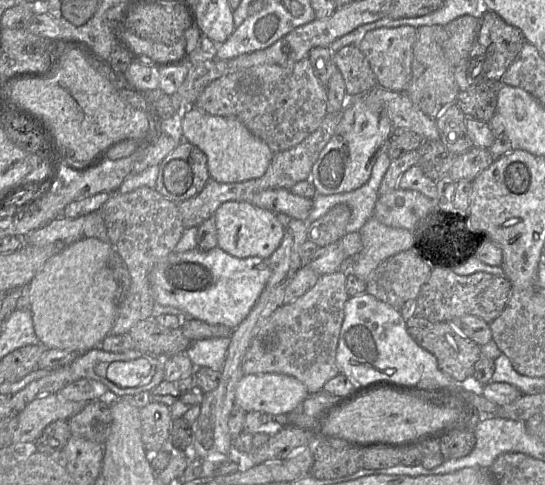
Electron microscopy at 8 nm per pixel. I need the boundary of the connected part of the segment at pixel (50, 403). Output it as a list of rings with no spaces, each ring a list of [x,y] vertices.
[[[58,392],[44,395],[30,402],[17,413],[16,443],[34,443],[43,429],[57,420],[68,420],[79,413],[89,401],[70,401]]]

